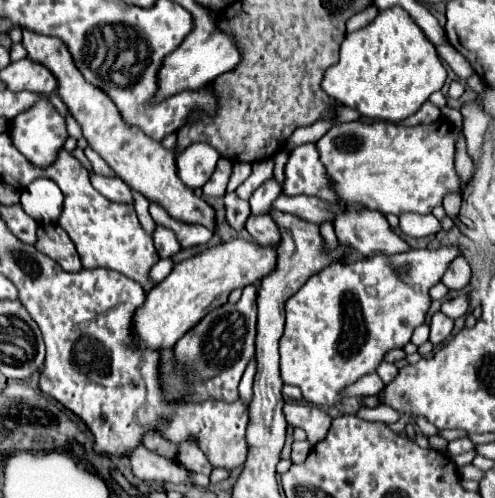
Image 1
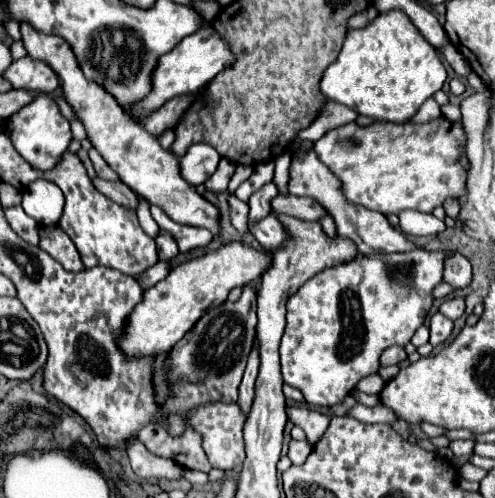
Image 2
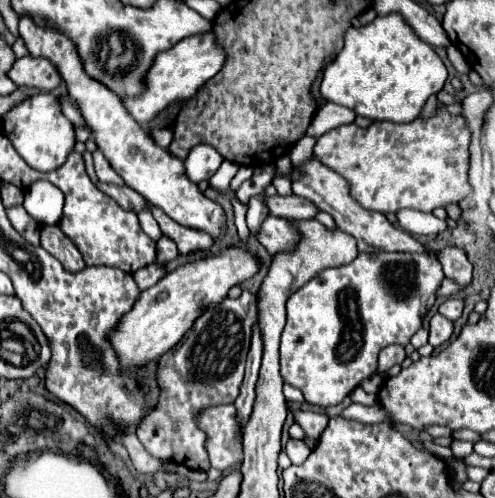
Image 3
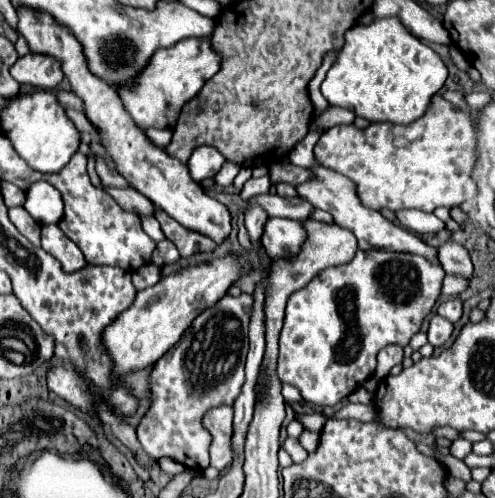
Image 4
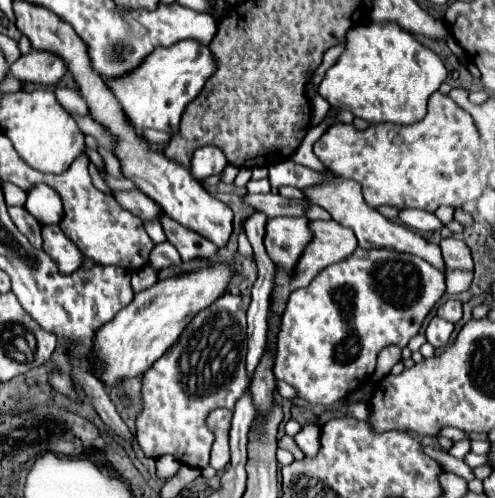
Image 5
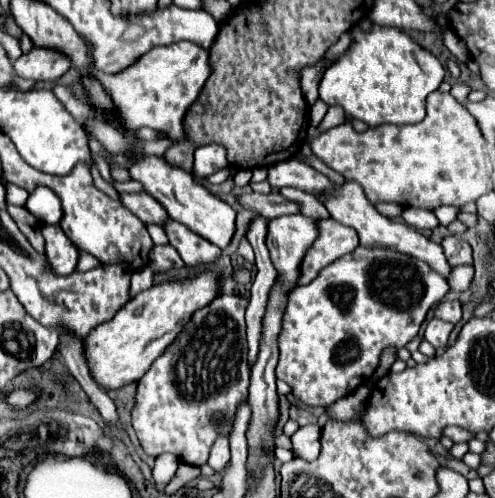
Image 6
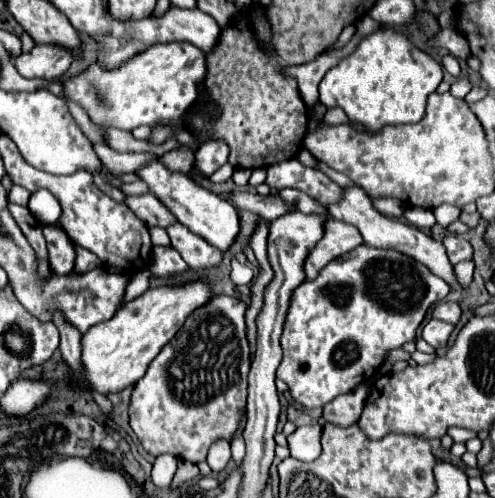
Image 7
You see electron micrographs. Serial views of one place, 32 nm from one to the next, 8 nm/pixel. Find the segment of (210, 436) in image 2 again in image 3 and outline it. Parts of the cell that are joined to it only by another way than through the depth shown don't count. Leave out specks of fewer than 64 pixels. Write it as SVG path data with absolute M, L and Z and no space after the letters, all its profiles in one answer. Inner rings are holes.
M232 404L206 408L200 416L200 428L208 434L208 456L214 468L226 472L242 460L236 408Z

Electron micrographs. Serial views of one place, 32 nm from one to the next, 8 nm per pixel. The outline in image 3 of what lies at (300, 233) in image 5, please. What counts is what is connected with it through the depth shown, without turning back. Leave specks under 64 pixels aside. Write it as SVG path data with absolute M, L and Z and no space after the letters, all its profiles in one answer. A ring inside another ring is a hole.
M268 216L260 228L258 242L268 250L270 256L290 252L300 242L300 230L286 218Z

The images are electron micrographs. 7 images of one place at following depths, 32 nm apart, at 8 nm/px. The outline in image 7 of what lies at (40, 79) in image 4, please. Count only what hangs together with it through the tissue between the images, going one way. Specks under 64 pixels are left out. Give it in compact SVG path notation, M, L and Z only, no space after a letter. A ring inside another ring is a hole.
M36 44L30 52L20 54L14 60L14 66L24 78L60 78L72 64L74 54L68 48L58 44Z

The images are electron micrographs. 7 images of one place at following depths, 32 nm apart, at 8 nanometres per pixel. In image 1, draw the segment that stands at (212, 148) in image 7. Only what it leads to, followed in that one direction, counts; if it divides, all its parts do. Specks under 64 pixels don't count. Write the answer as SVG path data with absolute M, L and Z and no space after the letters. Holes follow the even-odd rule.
M190 144L182 154L176 158L178 176L190 188L202 188L206 180L214 174L216 162L220 154L208 144Z

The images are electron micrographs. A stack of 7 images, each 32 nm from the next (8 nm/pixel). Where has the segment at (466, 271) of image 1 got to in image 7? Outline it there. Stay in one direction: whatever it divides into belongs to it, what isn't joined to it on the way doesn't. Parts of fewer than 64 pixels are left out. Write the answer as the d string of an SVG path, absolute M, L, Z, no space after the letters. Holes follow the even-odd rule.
M448 234L444 238L444 246L448 252L448 258L452 264L458 264L462 260L470 260L472 258L472 244L456 234Z

